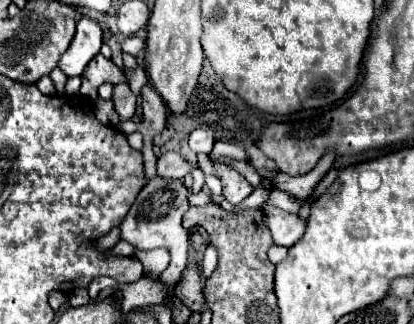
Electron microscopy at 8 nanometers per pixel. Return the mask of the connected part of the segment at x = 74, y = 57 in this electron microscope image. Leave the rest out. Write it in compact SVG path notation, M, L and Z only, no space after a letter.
M81 18L77 22L77 34L71 42L71 46L67 48L67 52L59 58L59 68L67 74L67 76L77 76L83 74L85 66L91 62L91 58L99 52L101 48L101 28L95 20L91 18Z

